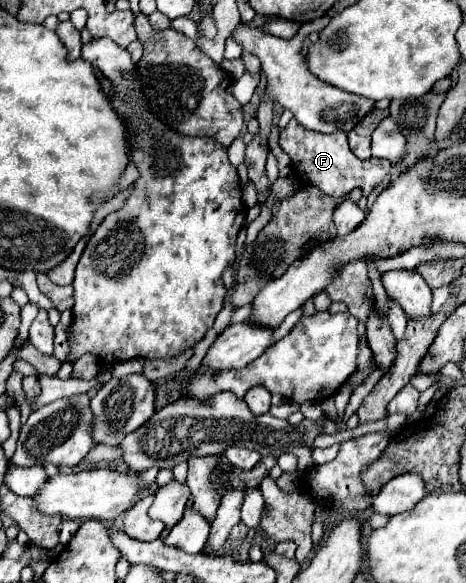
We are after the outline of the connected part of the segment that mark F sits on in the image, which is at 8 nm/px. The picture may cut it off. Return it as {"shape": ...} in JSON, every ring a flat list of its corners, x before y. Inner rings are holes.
{"shape":[[296,119,288,123,286,129,280,131,280,147,288,157,292,159,292,167,302,177,304,181,316,185,320,191,334,195,334,197,344,197,350,193,354,187,360,187,364,195,368,195,386,175,390,169,390,161,384,159,370,159,370,161,360,161,348,147,348,139,344,131,334,131,334,133,318,133,304,129,298,125]]}

